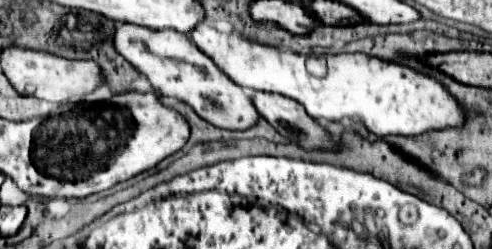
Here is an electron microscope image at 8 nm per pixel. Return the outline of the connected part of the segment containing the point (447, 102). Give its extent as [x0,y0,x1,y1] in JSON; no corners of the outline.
[191,22,467,138]

